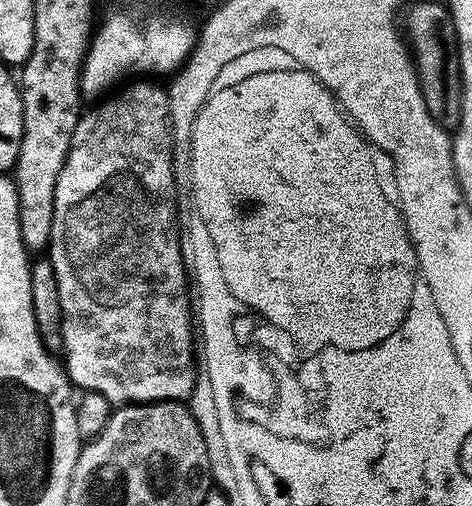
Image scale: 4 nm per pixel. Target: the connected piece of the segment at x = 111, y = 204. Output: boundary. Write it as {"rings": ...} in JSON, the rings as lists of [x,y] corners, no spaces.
{"rings":[[[132,84],[129,88],[121,87],[117,96],[109,95],[109,100],[101,99],[97,108],[92,108],[83,113],[74,126],[74,138],[68,151],[66,162],[62,166],[62,174],[58,174],[58,186],[54,190],[54,226],[52,227],[52,243],[48,245],[46,252],[54,266],[54,274],[58,278],[58,298],[62,302],[62,330],[64,331],[64,347],[62,349],[62,360],[66,365],[68,379],[72,381],[77,389],[86,392],[97,392],[106,394],[106,398],[111,400],[113,405],[121,404],[151,404],[158,400],[178,400],[187,401],[196,384],[198,373],[198,356],[192,353],[194,348],[194,308],[190,303],[190,273],[184,266],[183,248],[180,245],[180,221],[178,219],[178,205],[176,203],[176,167],[172,161],[172,106],[168,103],[168,94],[163,87],[156,84]]]}

